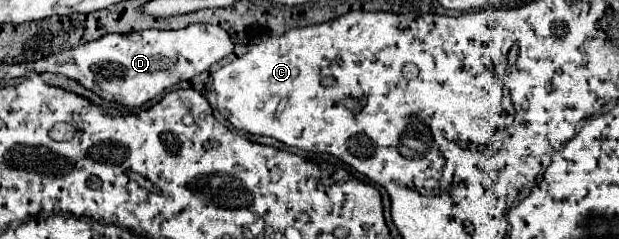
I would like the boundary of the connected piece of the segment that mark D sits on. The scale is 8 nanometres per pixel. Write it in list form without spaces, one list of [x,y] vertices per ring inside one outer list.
[[[196,23],[178,31],[132,31],[124,35],[108,33],[96,41],[32,61],[28,63],[28,69],[34,73],[48,71],[70,77],[106,101],[116,101],[126,107],[142,107],[164,89],[192,79],[232,51],[234,43],[224,29]]]

